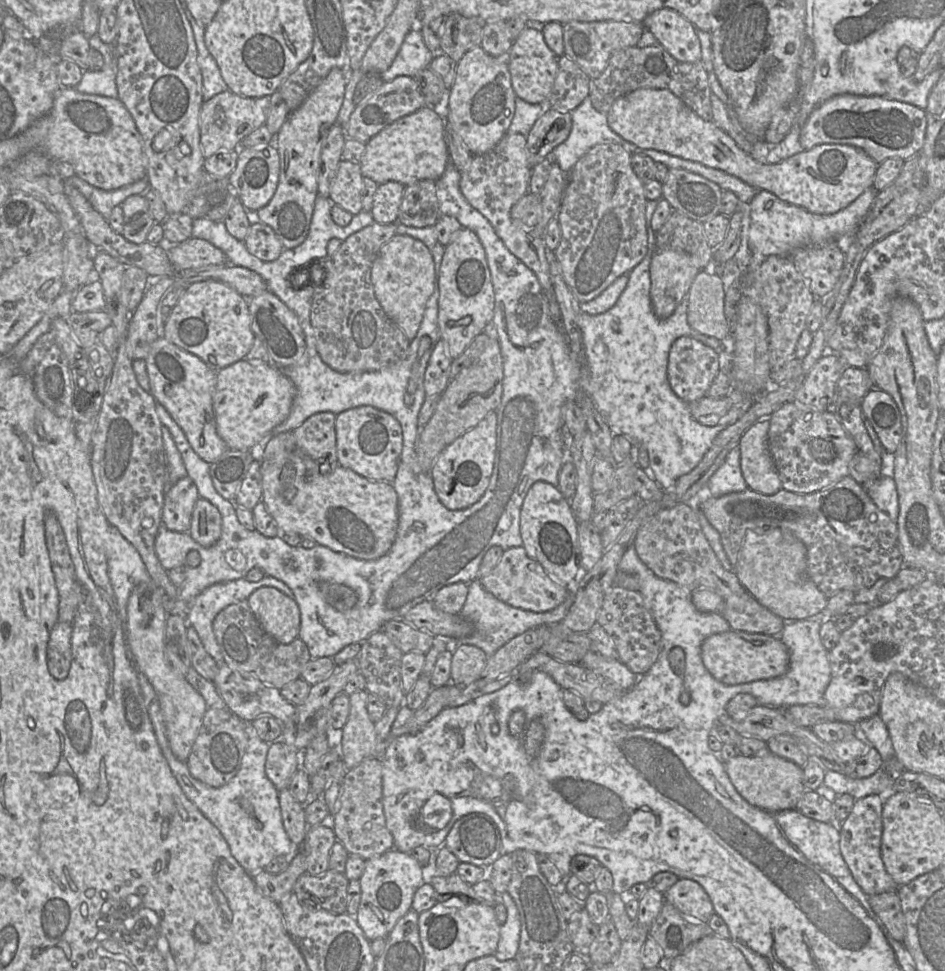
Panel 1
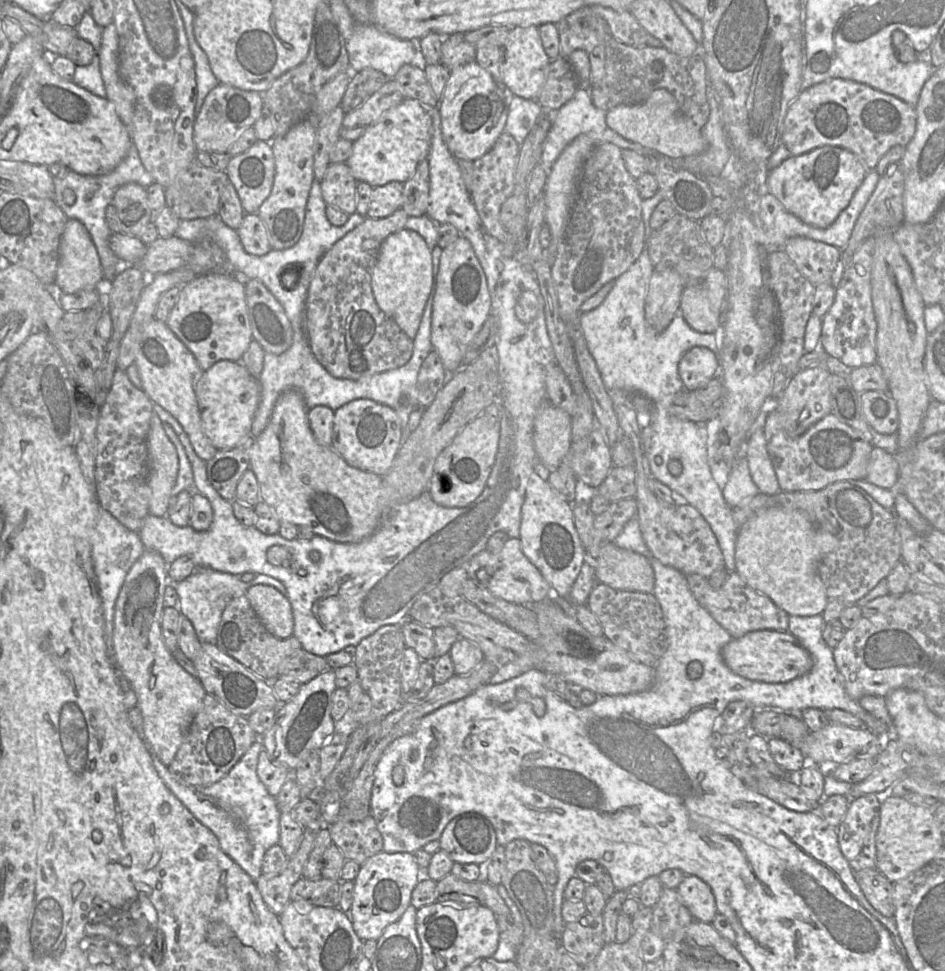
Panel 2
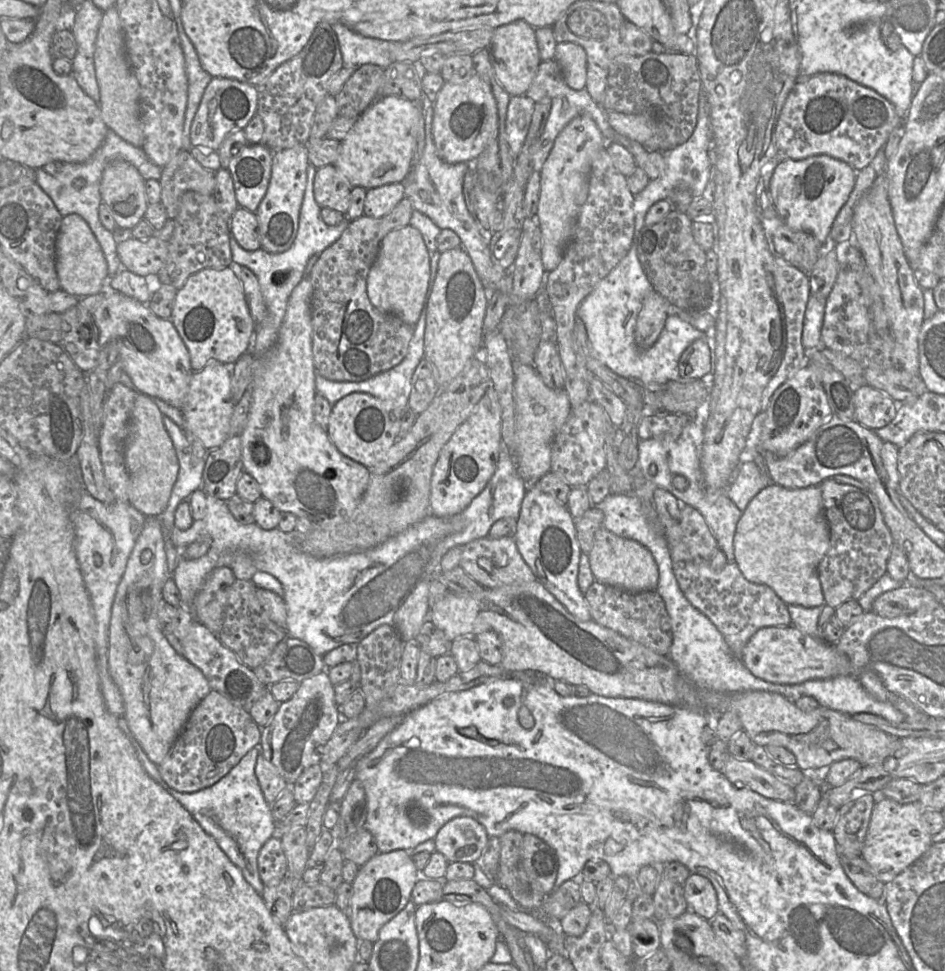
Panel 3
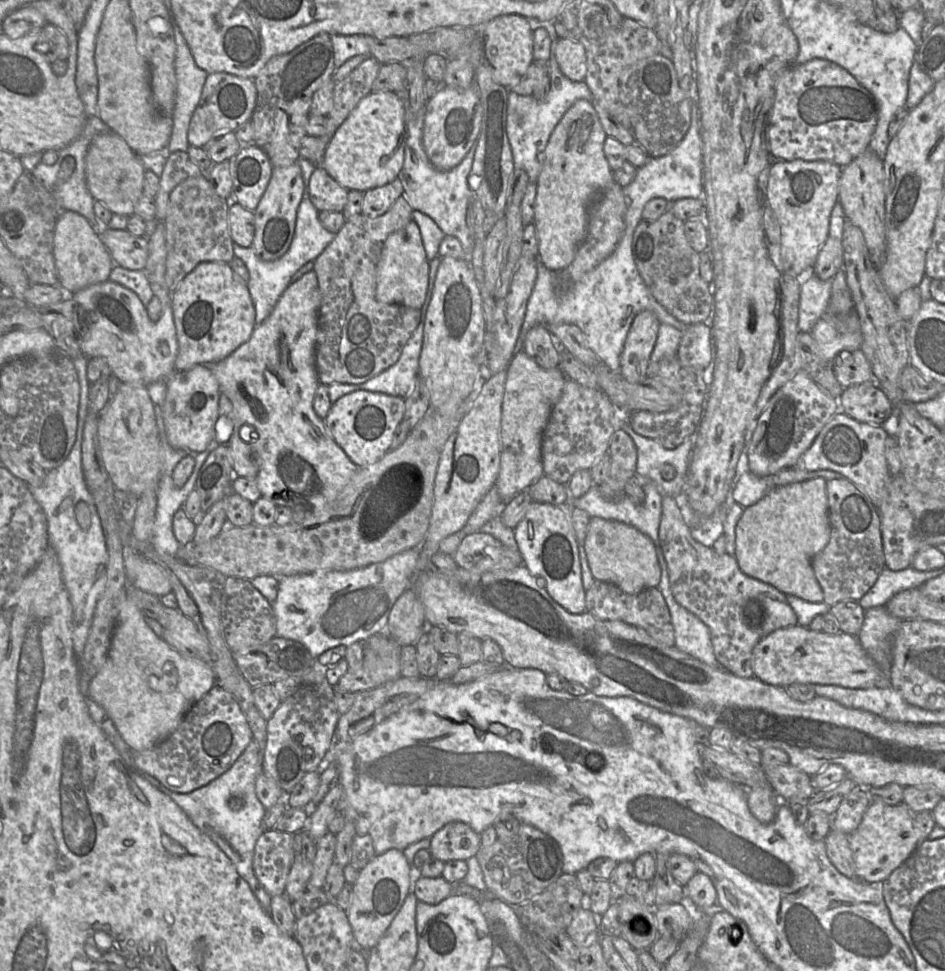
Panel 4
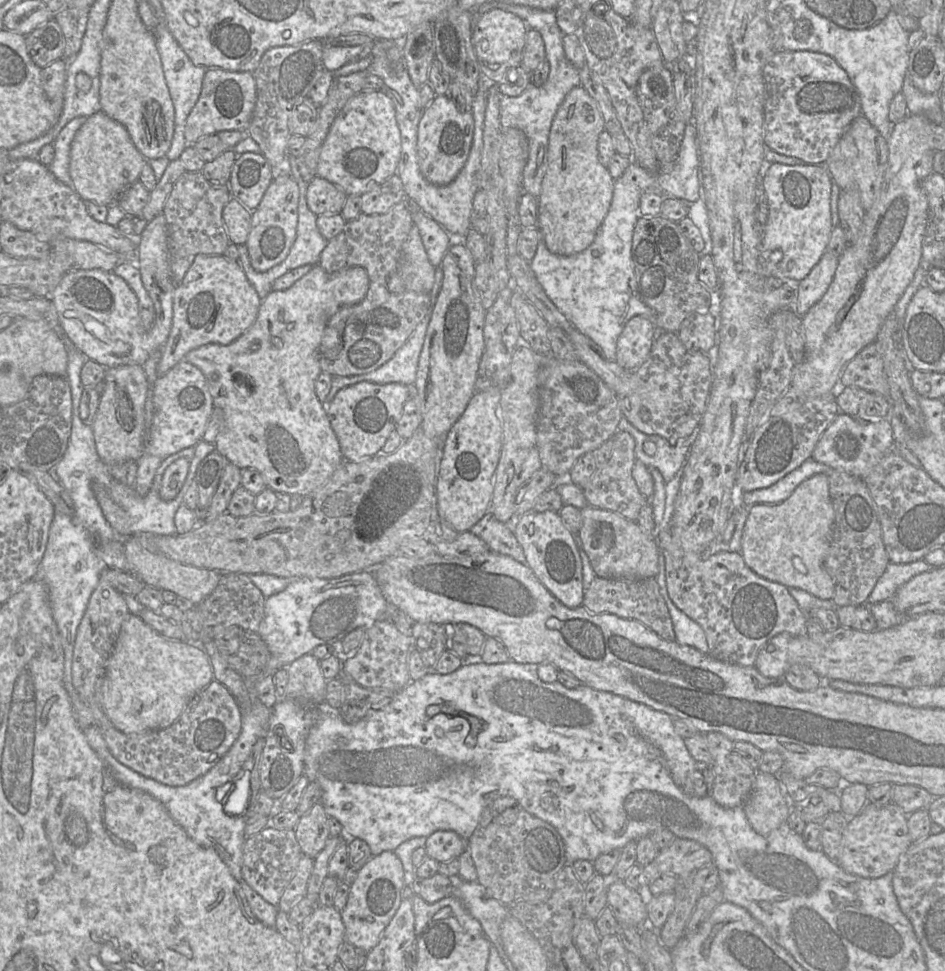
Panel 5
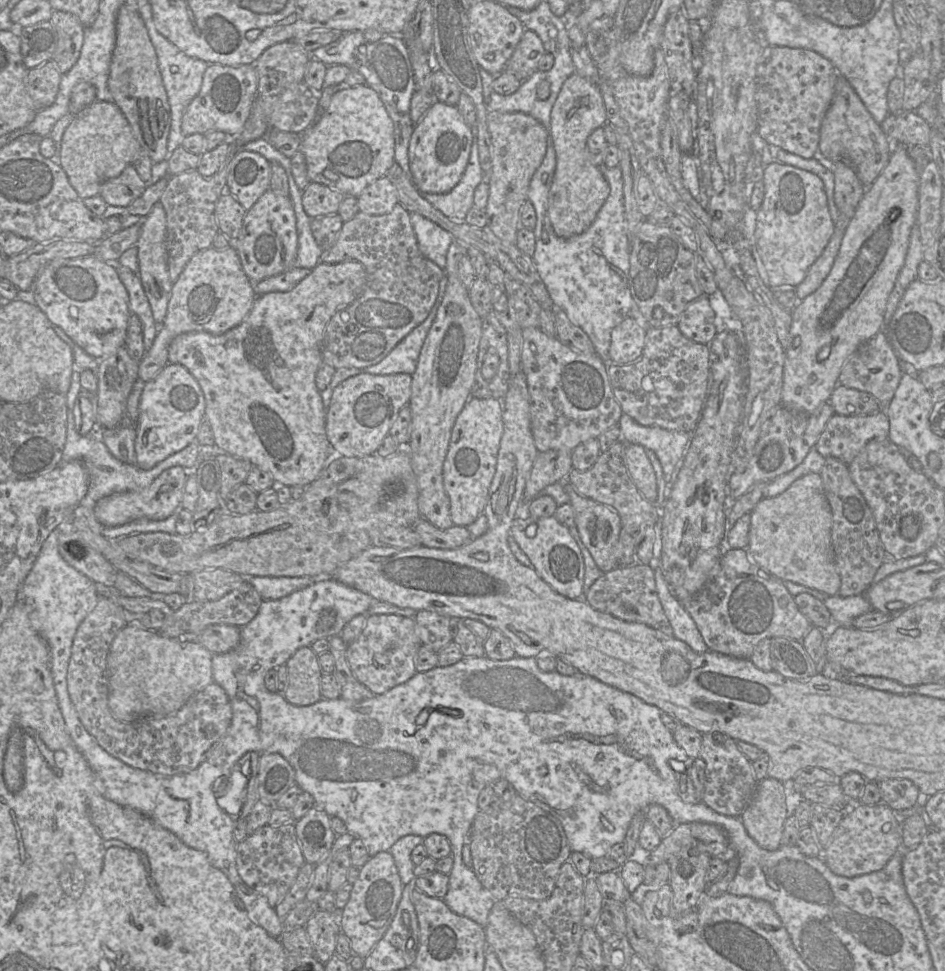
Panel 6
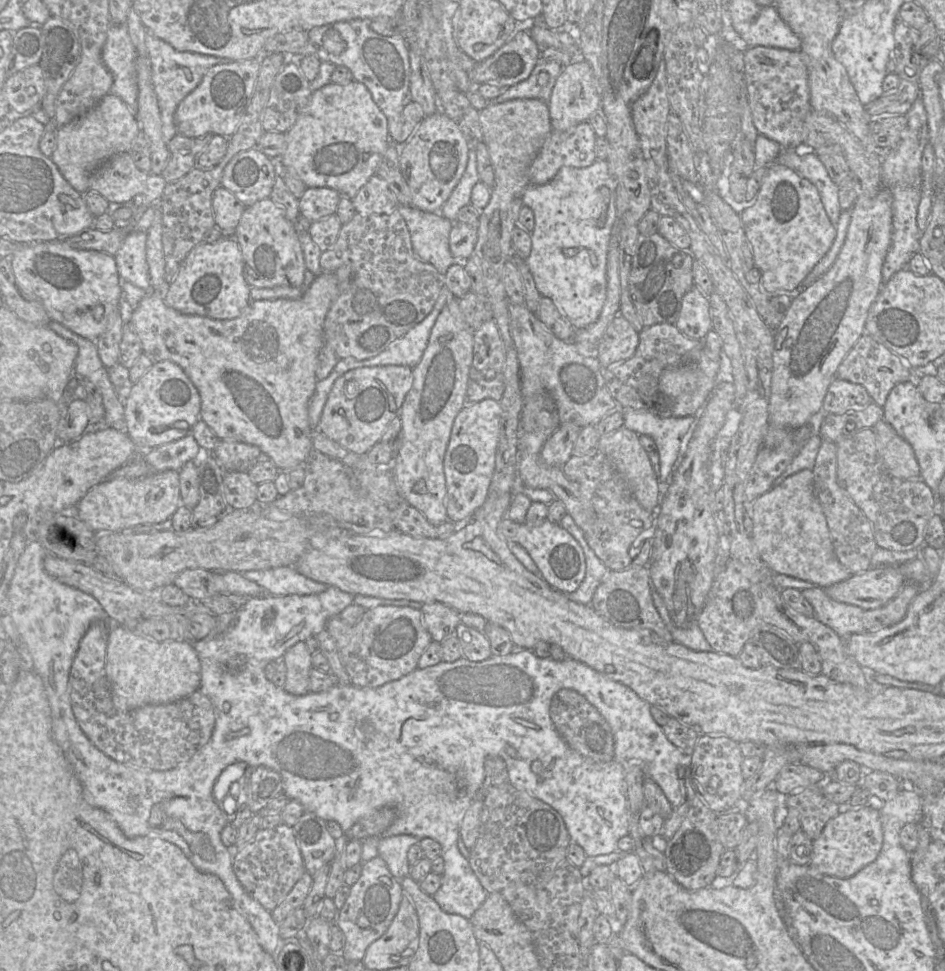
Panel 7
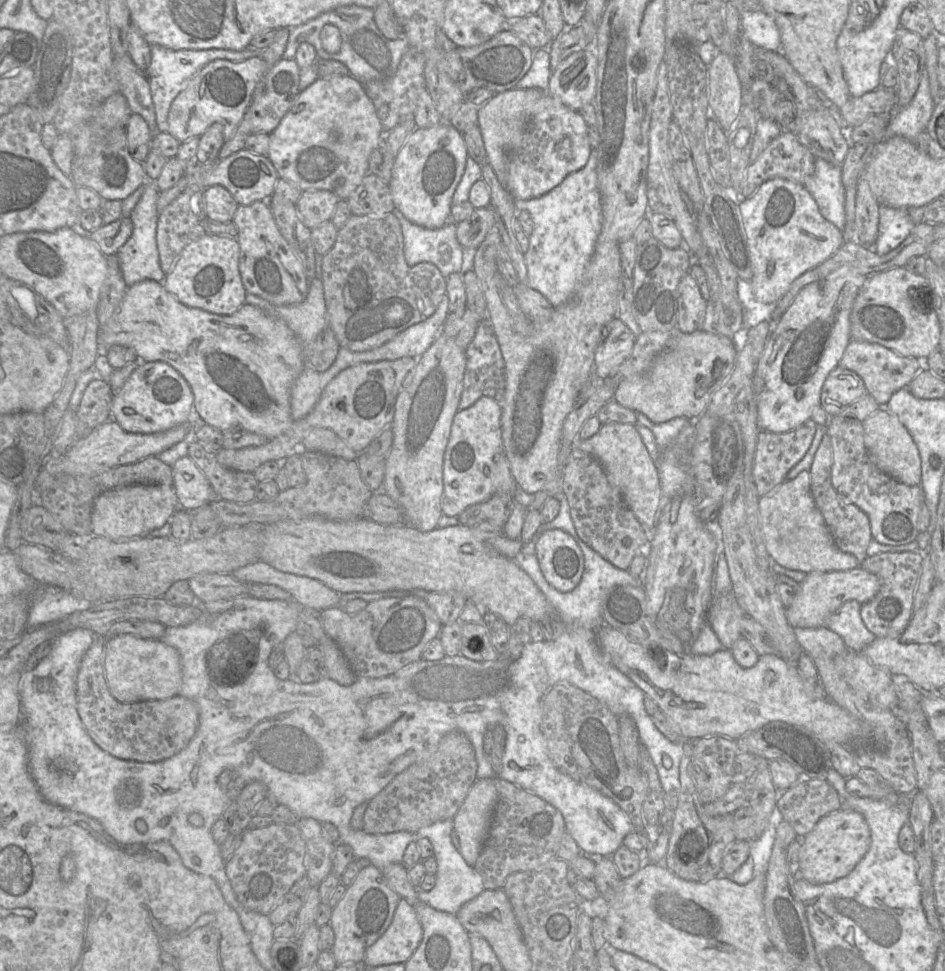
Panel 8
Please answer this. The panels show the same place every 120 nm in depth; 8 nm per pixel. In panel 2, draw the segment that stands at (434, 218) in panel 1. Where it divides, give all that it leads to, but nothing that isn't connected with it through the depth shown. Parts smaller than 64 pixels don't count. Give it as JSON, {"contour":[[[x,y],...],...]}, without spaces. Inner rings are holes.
{"contour":[[[428,159],[419,162],[414,175],[403,184],[401,208],[411,217],[426,215],[430,197]]]}

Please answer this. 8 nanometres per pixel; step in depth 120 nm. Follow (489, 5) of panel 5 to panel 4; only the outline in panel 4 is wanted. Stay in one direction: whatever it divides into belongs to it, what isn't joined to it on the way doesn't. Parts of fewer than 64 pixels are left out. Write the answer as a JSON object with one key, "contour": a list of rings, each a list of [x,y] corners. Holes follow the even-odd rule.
{"contour":[[[553,20],[530,21],[532,31],[538,27],[547,30],[551,37],[551,55],[548,60],[550,76],[550,90],[543,100],[537,100],[533,95],[522,96],[509,91],[507,108],[507,135],[510,142],[515,169],[524,170],[530,182],[537,183],[542,170],[544,153],[549,138],[565,112],[579,99],[585,99],[593,105],[593,95],[588,85],[583,81],[575,82],[568,79],[560,70],[555,58],[554,50],[559,37],[557,36]]]}

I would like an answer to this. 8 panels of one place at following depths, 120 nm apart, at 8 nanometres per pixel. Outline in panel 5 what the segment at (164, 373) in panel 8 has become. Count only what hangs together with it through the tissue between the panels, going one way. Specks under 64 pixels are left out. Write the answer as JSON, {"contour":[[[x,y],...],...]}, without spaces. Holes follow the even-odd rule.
{"contour":[[[184,360],[158,377],[150,391],[153,400],[152,425],[147,433],[145,450],[137,461],[135,489],[140,496],[149,493],[157,468],[163,459],[196,446],[205,432],[214,403],[202,371]]]}

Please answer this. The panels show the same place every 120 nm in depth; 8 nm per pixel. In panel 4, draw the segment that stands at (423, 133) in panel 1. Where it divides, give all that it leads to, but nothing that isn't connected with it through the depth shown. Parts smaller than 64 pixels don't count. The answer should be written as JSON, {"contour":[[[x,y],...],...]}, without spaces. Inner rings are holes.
{"contour":[[[372,91],[362,98],[336,129],[320,165],[347,190],[365,192],[398,178],[405,158],[405,108],[400,95]]]}

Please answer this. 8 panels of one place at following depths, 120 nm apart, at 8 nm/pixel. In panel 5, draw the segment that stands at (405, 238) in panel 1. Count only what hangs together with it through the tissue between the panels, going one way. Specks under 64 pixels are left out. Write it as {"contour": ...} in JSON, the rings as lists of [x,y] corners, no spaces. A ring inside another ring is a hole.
{"contour":[[[413,224],[403,244],[402,256],[395,271],[388,278],[391,293],[407,291],[430,294],[435,282],[435,270],[424,248],[419,229]]]}

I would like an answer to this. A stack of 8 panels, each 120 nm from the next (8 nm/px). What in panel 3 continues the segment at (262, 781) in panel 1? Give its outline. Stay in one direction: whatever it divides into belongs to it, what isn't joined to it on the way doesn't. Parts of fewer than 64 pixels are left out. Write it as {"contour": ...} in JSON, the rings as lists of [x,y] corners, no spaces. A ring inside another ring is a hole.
{"contour":[[[130,739],[130,742],[145,771],[193,816],[241,870],[245,880],[261,895],[264,884],[258,872],[258,855],[266,841],[278,833],[278,823],[272,816],[271,804],[266,801],[255,774],[257,758],[262,754],[260,743],[249,750],[217,783],[196,792],[179,792],[163,780],[157,764],[147,757],[140,744],[134,739]]]}

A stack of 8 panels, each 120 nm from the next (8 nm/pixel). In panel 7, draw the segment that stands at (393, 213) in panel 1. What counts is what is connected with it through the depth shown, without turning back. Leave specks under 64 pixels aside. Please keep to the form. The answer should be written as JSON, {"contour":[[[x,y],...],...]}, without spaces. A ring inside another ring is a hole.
{"contour":[[[373,175],[352,199],[356,213],[359,214],[391,214],[398,207],[398,202],[387,182]]]}

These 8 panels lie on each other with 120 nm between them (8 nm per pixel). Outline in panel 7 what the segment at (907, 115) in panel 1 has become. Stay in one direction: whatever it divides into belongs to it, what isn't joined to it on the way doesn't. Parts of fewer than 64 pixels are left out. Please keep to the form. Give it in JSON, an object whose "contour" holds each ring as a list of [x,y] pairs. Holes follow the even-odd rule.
{"contour":[[[753,46],[745,49],[743,61],[748,101],[758,133],[779,143],[784,149],[803,147],[803,124],[812,106],[808,71],[800,52]]]}

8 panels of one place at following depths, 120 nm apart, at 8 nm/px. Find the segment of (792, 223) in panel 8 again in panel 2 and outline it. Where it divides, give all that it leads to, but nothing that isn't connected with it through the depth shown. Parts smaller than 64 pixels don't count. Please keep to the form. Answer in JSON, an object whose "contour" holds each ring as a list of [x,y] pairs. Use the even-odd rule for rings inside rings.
{"contour":[[[822,146],[798,156],[791,155],[770,170],[767,189],[804,223],[826,228],[848,207],[868,171],[864,163],[851,151],[836,146]]]}

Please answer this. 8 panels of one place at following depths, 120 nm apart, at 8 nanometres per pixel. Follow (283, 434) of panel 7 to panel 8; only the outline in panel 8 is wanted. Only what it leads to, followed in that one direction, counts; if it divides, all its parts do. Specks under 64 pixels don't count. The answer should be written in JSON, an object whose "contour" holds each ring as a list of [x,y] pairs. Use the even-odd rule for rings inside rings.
{"contour":[[[149,279],[142,280],[128,287],[117,314],[114,314],[109,319],[107,326],[99,327],[98,329],[98,354],[106,355],[108,348],[113,345],[122,345],[133,349],[141,362],[163,361],[170,364],[186,379],[191,387],[194,395],[194,414],[196,418],[222,432],[231,427],[238,426],[249,432],[262,435],[267,440],[270,440],[283,433],[293,422],[290,409],[290,390],[294,381],[301,374],[306,365],[302,346],[285,322],[267,315],[252,304],[244,303],[232,315],[213,314],[199,308],[191,308],[182,304],[159,282]]]}

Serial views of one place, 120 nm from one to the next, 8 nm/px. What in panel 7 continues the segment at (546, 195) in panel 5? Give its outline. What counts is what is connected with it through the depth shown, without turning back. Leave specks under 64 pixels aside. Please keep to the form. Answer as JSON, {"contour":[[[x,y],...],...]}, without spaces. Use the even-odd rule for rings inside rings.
{"contour":[[[586,60],[571,63],[563,68],[547,104],[552,128],[557,131],[566,131],[581,122],[588,121],[595,112],[601,112],[599,83]]]}

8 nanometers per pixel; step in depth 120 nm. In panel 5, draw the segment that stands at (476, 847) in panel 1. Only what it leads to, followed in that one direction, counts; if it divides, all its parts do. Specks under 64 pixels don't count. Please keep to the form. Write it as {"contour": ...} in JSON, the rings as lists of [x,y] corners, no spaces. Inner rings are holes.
{"contour":[[[438,830],[427,837],[425,849],[430,858],[439,863],[458,858],[466,850],[467,842],[456,832]]]}

